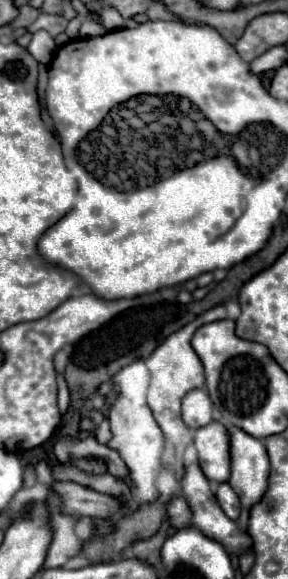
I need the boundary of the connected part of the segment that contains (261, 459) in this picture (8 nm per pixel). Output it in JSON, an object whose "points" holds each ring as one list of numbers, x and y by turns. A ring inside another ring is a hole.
{"points":[[231,428,231,478,229,484,237,492,241,504,251,508,267,490,269,456,261,440]]}

